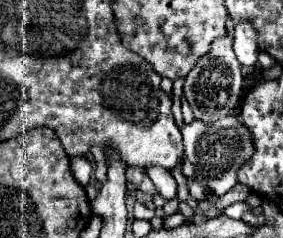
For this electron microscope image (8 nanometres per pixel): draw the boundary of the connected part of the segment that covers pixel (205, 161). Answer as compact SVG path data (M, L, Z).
M224 116L216 120L212 126L206 126L204 122L190 122L180 128L186 160L190 160L198 172L198 180L212 190L212 194L222 196L226 194L236 182L236 170L240 168L240 162L246 162L252 158L252 136L248 130L244 130L240 118L236 116Z

